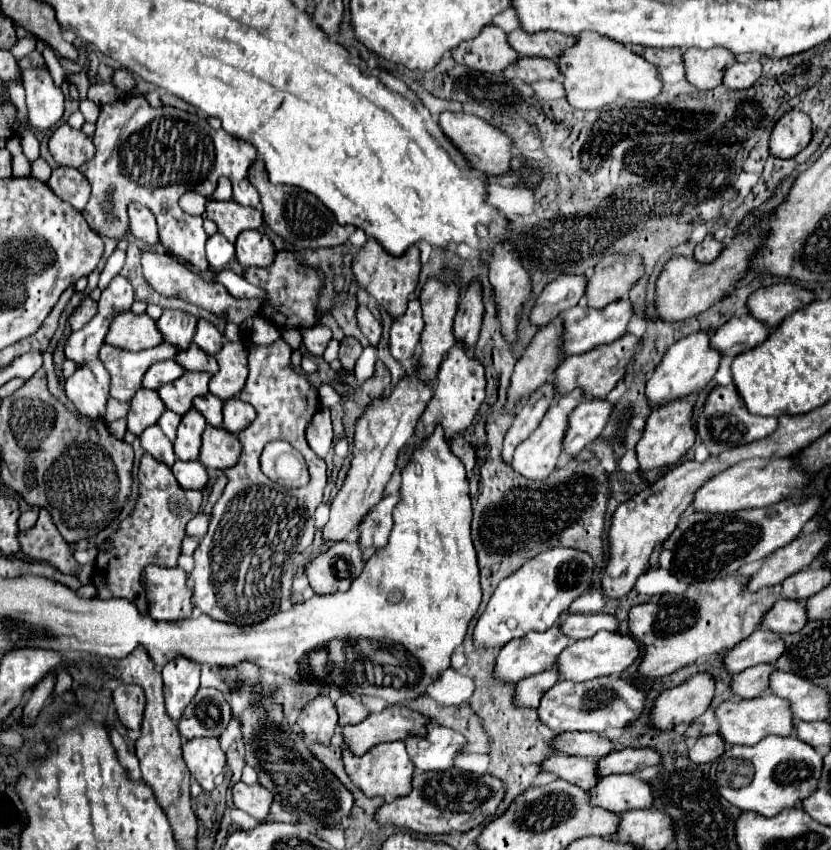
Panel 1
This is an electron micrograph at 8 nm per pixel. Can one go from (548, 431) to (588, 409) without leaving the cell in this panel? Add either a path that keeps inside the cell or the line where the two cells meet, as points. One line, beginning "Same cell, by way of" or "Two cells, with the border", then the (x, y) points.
Two cells, with the border (562, 455), (561, 442), (569, 425), (570, 413), (577, 408), (584, 397)

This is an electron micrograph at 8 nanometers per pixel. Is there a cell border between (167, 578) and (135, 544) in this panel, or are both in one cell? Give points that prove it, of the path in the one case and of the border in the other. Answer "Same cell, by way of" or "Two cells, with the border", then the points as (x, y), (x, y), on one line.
Two cells, with the border (148, 616), (149, 597), (146, 595), (143, 584), (144, 569), (150, 565), (157, 565), (158, 567), (165, 568), (174, 568), (178, 566)

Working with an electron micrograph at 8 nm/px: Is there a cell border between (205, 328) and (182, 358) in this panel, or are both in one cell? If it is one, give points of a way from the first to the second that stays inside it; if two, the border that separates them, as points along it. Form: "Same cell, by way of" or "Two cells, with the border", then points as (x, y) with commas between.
Two cells, with the border (193, 342), (195, 342), (195, 344), (198, 344), (199, 348), (203, 349), (203, 352), (206, 352), (208, 355), (215, 356)

